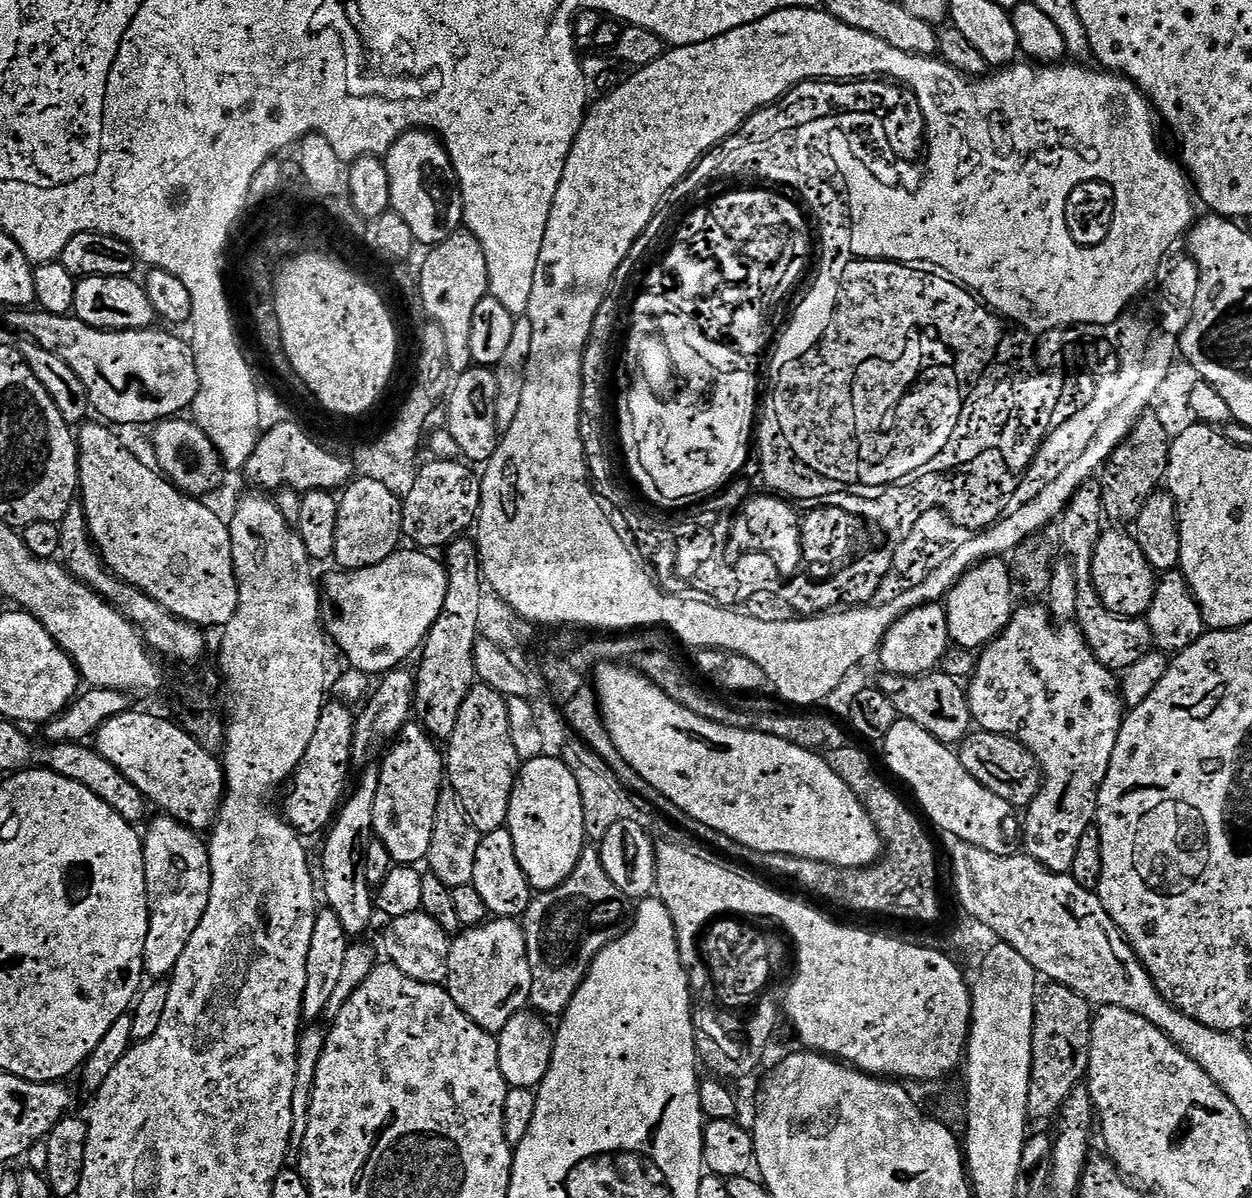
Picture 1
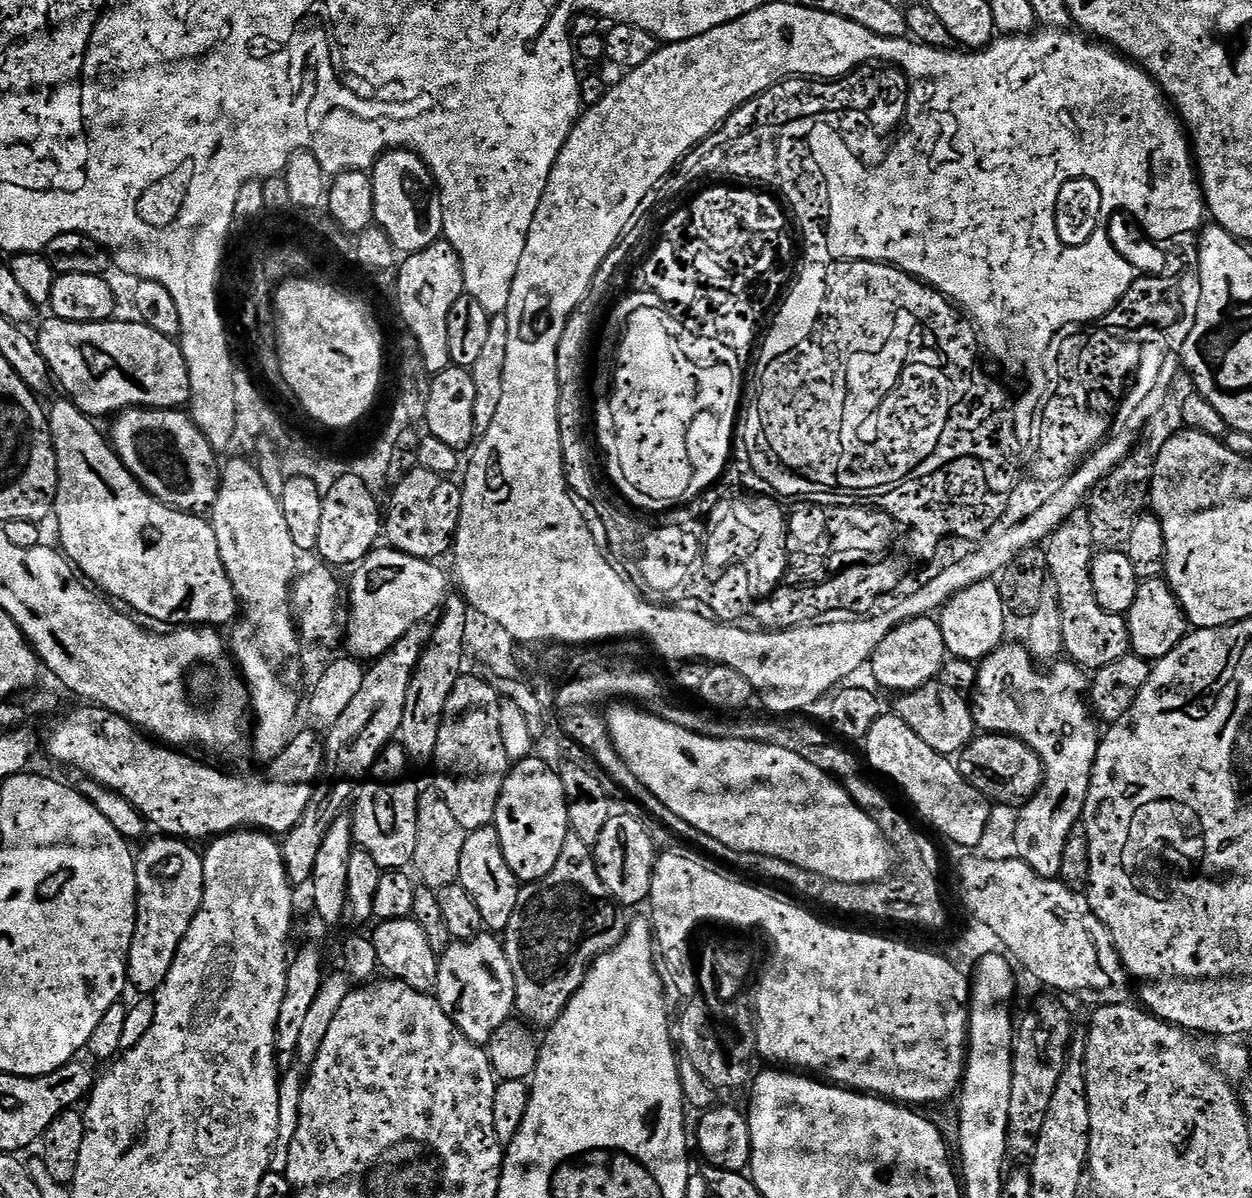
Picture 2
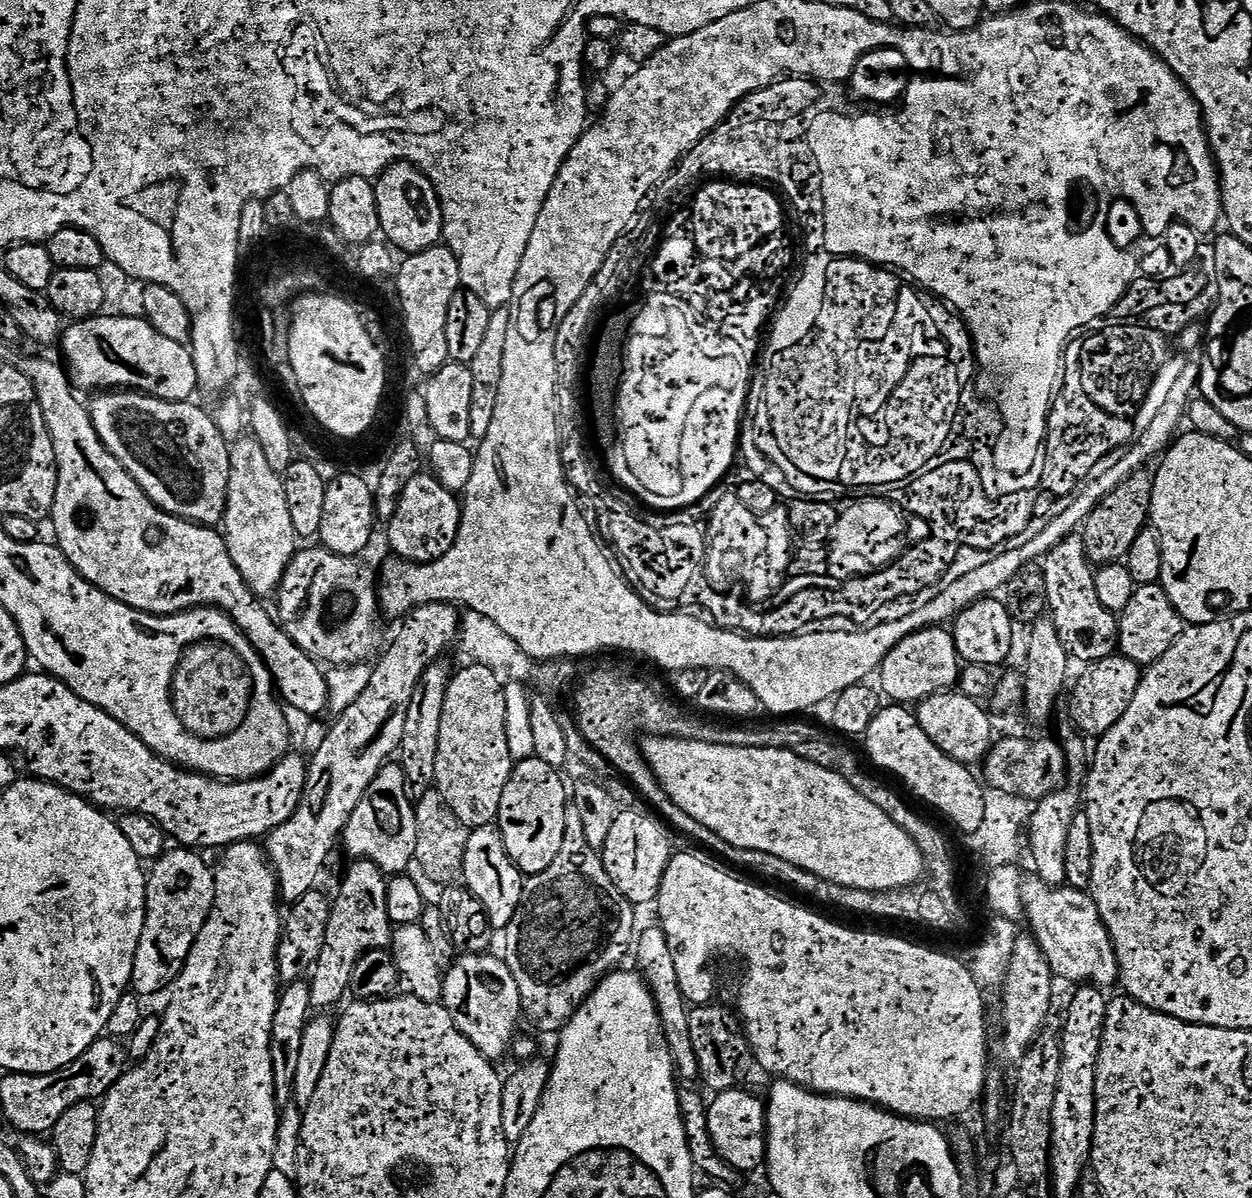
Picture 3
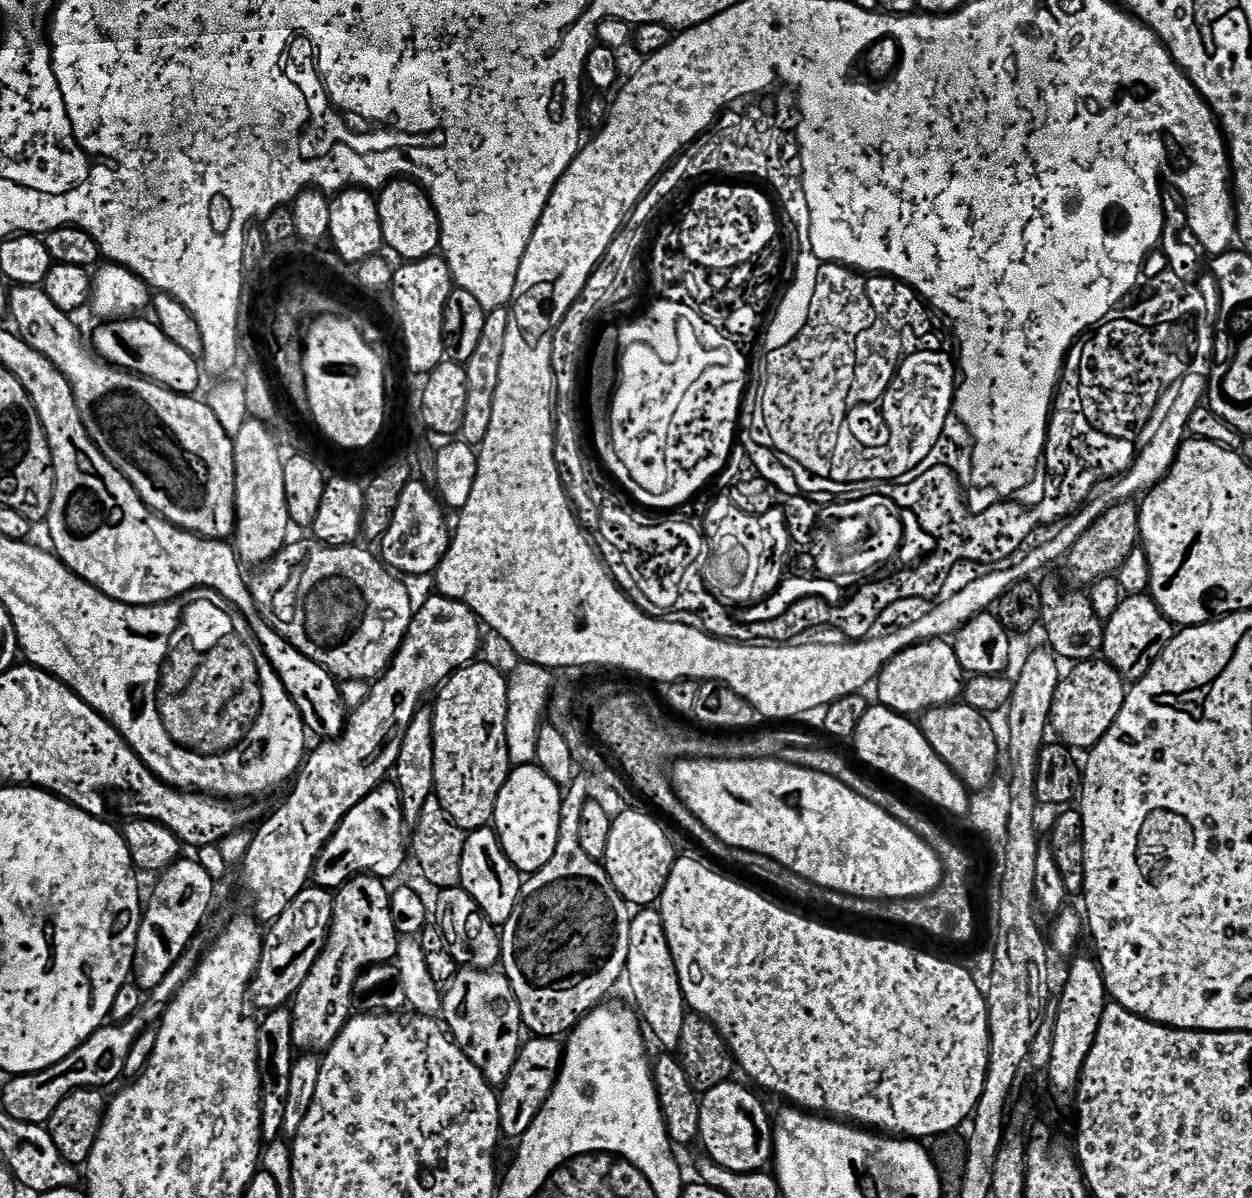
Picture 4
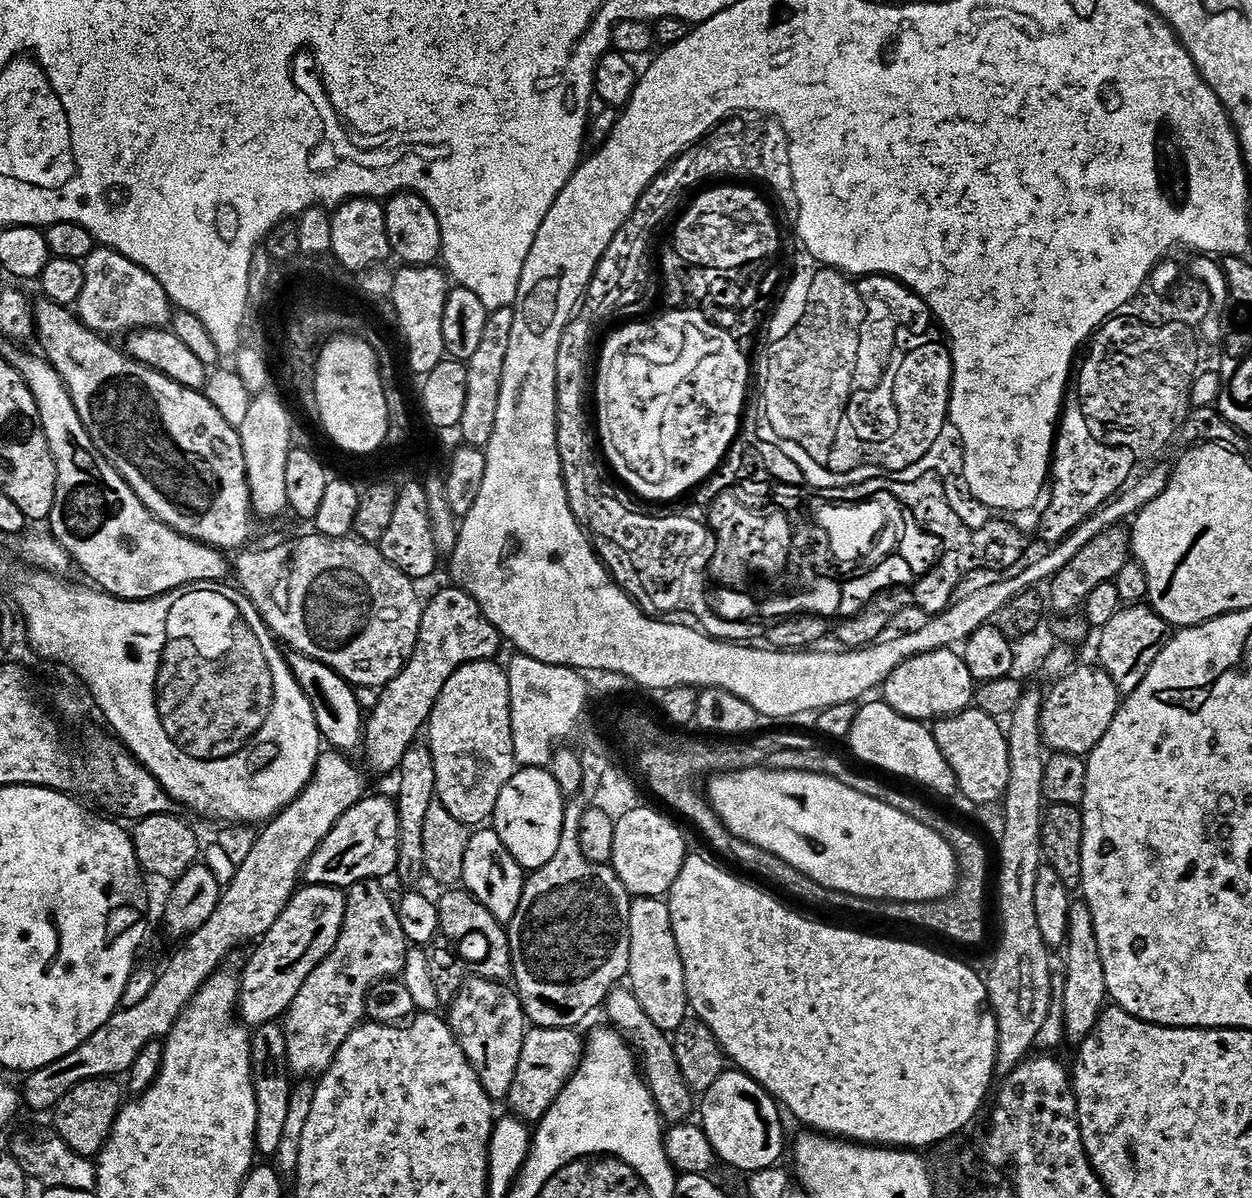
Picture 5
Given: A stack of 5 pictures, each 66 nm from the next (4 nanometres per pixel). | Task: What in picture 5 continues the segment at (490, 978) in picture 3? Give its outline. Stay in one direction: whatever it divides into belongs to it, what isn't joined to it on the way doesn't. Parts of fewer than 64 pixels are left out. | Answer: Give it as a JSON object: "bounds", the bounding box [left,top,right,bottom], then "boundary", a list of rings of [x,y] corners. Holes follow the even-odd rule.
{"bounds":[450,975,526,1102],"boundary":[[[473,975],[464,981],[464,985],[458,990],[450,1005],[450,1027],[456,1035],[456,1041],[462,1046],[466,1054],[468,1064],[474,1070],[478,1082],[482,1082],[482,1090],[494,1102],[505,1099],[514,1082],[514,1070],[518,1070],[518,1058],[522,1058],[522,1042],[526,1031],[524,1008],[520,1005],[520,998],[511,987],[492,980],[485,980]]]}

